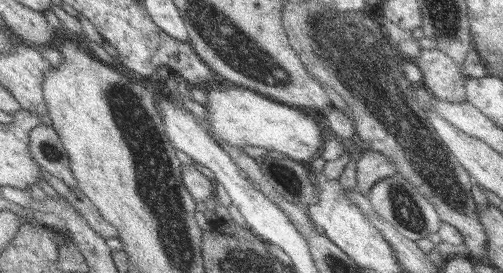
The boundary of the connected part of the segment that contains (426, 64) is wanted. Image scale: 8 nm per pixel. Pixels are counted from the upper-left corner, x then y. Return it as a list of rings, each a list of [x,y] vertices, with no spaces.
[[[422,49],[411,61],[421,72],[420,87],[433,98],[448,103],[464,102],[464,81],[460,70],[435,49]]]

